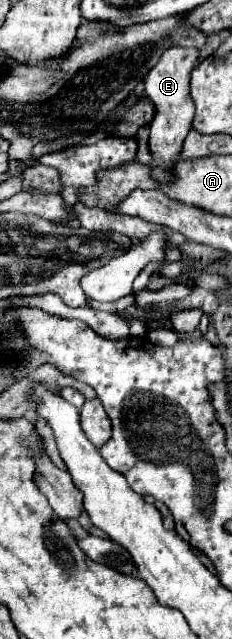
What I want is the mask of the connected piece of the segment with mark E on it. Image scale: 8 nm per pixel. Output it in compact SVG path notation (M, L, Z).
M169 47L163 55L161 61L149 71L145 79L145 93L147 97L155 103L155 119L151 123L151 135L149 135L149 147L155 157L153 161L153 177L161 183L167 183L173 179L171 167L175 161L179 161L181 145L191 131L191 121L195 115L195 103L191 101L189 95L189 79L191 71L195 69L199 51L197 49L187 49L187 47Z

